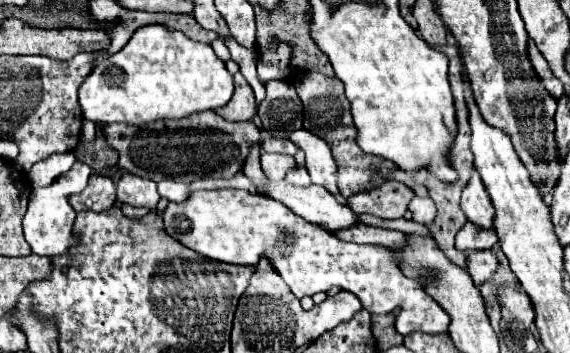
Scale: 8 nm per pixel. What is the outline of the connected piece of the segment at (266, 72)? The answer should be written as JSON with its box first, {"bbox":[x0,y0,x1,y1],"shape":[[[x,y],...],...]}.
{"bbox":[257,44,291,82],"shape":[[[279,44],[277,52],[265,52],[263,60],[257,62],[257,76],[261,82],[269,80],[287,80],[289,72],[285,70],[289,66],[291,48],[287,44]]]}

